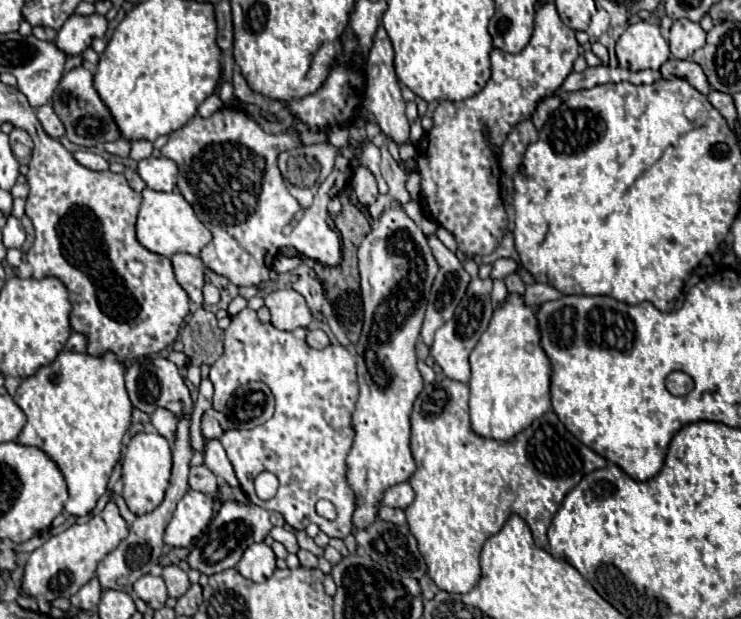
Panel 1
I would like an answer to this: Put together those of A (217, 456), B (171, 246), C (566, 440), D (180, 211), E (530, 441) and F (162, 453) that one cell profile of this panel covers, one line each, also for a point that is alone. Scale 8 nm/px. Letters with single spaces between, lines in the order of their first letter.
A
B D
C E
F

